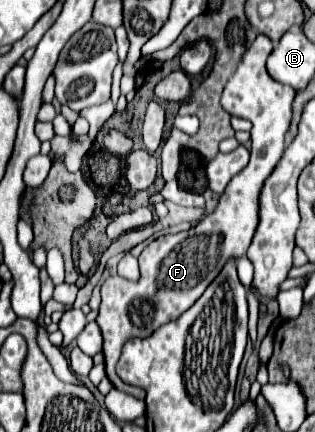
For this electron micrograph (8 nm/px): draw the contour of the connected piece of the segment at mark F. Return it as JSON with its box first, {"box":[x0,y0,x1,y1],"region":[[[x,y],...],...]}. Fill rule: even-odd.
{"box":[96,34,294,400],"region":[[[258,34],[252,46],[236,64],[220,98],[220,104],[228,114],[252,122],[248,166],[230,180],[224,194],[220,196],[216,210],[206,214],[194,228],[180,234],[160,236],[144,248],[144,252],[138,256],[140,278],[136,282],[112,274],[100,286],[102,302],[96,324],[100,326],[104,338],[102,352],[106,362],[106,376],[116,390],[126,392],[138,400],[144,400],[146,392],[142,388],[122,384],[122,380],[118,380],[114,372],[118,356],[122,352],[122,344],[130,338],[146,338],[152,334],[152,330],[170,320],[176,320],[182,312],[186,312],[218,276],[230,256],[240,258],[242,254],[246,254],[256,232],[260,190],[264,186],[264,180],[282,158],[286,128],[290,126],[290,102],[294,100],[294,90],[290,86],[278,84],[266,72],[266,56],[270,54],[270,48],[272,40]]]}

